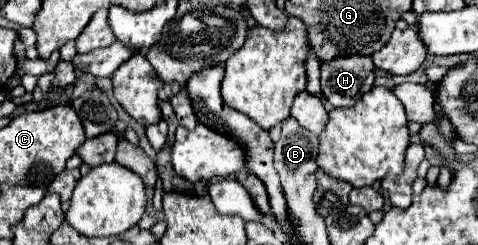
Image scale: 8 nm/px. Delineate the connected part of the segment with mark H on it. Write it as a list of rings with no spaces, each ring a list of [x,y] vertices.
[[[344,56],[322,64],[322,92],[332,108],[354,106],[374,84],[370,56]]]

